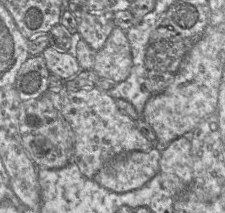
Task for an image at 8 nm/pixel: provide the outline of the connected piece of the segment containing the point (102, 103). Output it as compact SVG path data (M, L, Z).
M64 87L58 90L49 90L47 96L53 106L69 123L74 133L74 149L72 161L88 179L95 175L113 159L132 151L149 151L153 144L139 130L136 123L125 113L119 110L116 100L105 90L98 87L83 88L75 91Z

